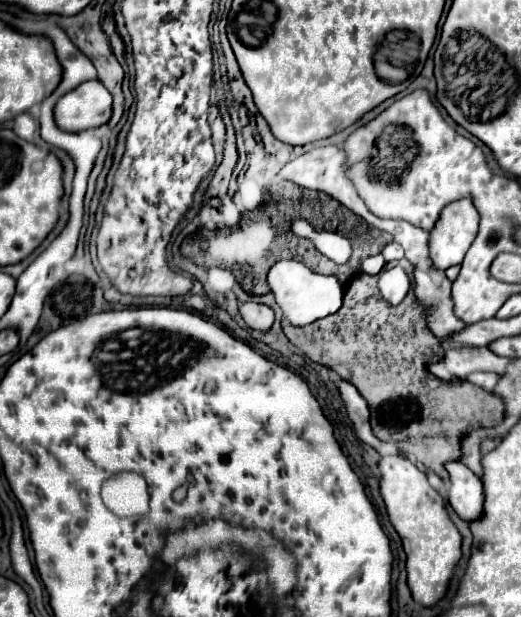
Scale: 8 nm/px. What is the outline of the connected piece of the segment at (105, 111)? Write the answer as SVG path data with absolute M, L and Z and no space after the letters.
M86 81L68 91L54 107L54 121L62 131L96 129L112 117L112 95L98 81Z

